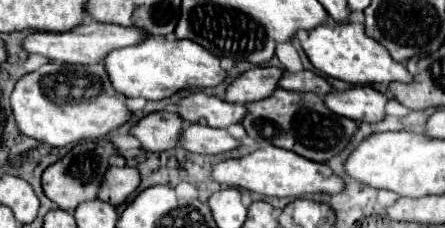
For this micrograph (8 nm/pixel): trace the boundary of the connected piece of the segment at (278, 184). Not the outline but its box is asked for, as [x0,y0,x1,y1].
[212,146,344,198]

